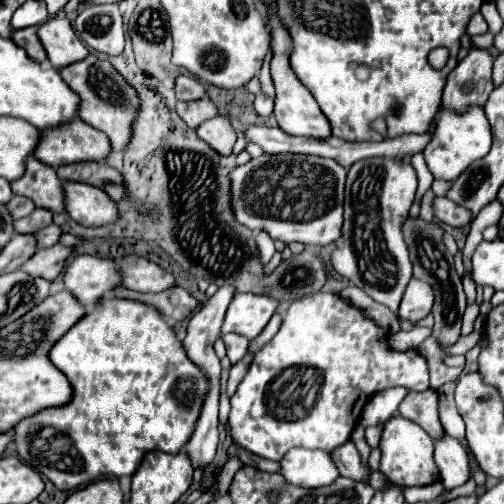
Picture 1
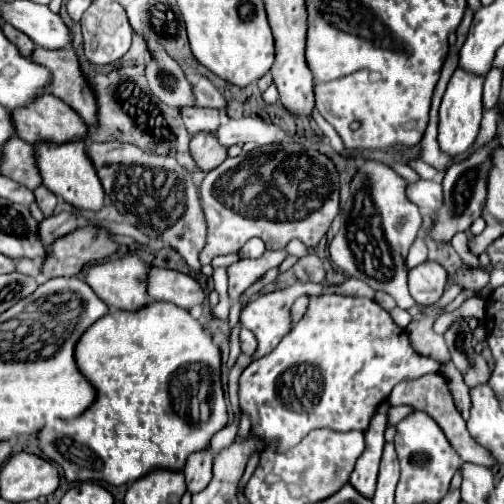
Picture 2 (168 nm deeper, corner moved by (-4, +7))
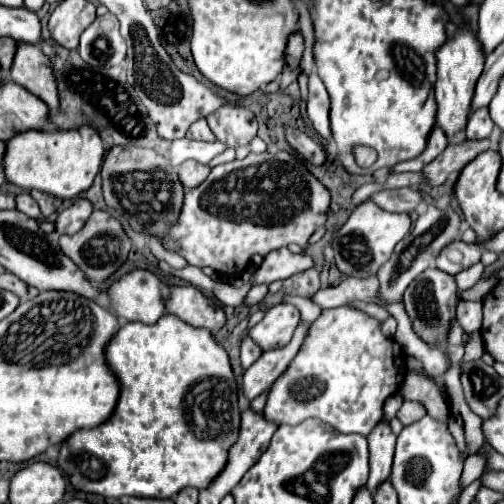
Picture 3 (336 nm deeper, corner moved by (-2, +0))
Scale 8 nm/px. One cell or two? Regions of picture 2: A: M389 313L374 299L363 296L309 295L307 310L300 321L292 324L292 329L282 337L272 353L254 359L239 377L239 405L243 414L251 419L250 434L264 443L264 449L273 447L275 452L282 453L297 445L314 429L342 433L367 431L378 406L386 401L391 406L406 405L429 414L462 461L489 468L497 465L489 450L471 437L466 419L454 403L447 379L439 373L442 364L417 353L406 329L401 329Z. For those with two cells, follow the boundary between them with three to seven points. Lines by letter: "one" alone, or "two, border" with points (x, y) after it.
A: two, border (438, 373), (427, 373), (398, 383), (388, 394), (386, 400)

